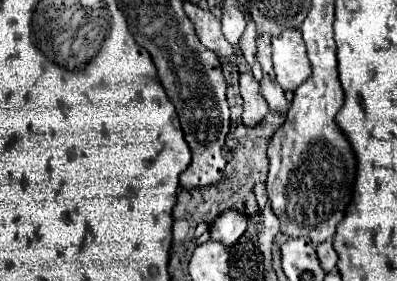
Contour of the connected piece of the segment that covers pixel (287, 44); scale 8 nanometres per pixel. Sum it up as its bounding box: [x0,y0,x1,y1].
[272,29,312,91]

